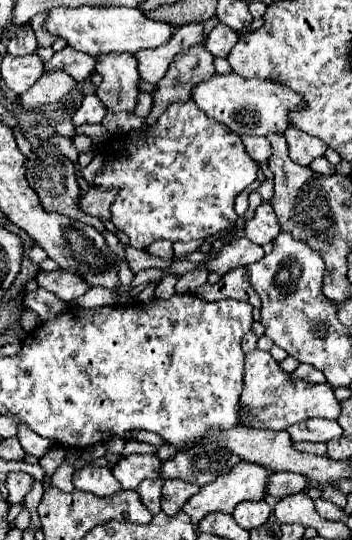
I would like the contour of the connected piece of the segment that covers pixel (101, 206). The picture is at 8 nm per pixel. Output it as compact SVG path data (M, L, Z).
M91 186L89 192L83 196L81 200L81 210L91 214L91 216L99 216L99 218L109 218L109 206L115 202L117 198L117 188L99 188L99 186Z

